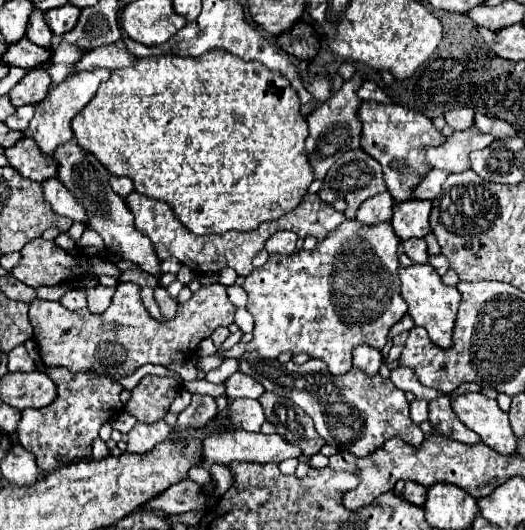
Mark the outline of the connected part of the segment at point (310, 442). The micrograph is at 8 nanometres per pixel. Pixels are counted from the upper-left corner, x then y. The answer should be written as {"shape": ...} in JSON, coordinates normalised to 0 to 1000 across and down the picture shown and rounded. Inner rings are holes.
{"shape":[[[505,742],[493,760],[501,764],[509,794],[528,806],[528,817],[547,832],[573,840],[581,858],[600,858],[619,840],[585,779],[573,768],[558,764],[558,757],[550,757],[547,749]]]}

